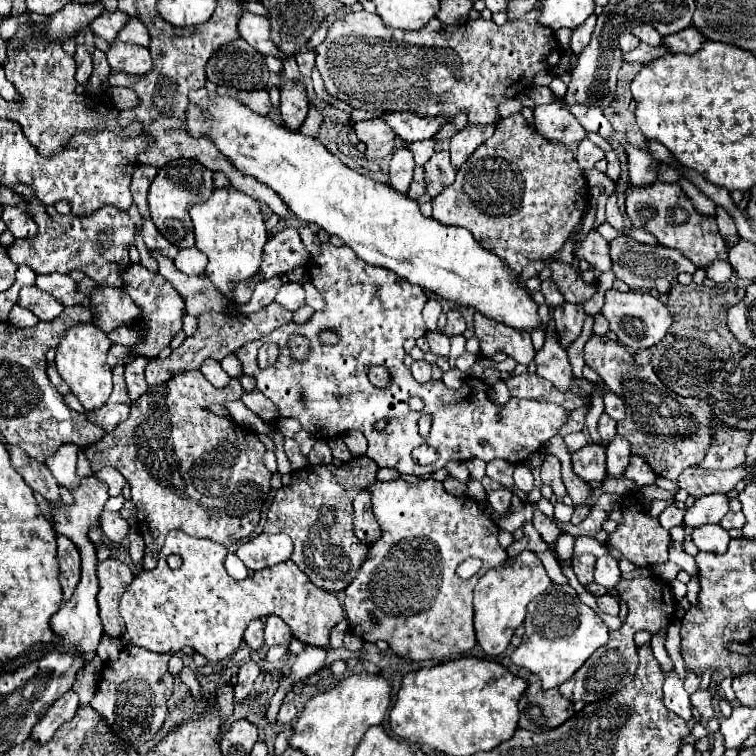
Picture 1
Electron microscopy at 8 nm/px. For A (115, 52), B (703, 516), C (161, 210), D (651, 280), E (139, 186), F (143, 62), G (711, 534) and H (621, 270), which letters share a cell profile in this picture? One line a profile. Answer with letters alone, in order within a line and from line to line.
A F
B
C
D H
E
G

